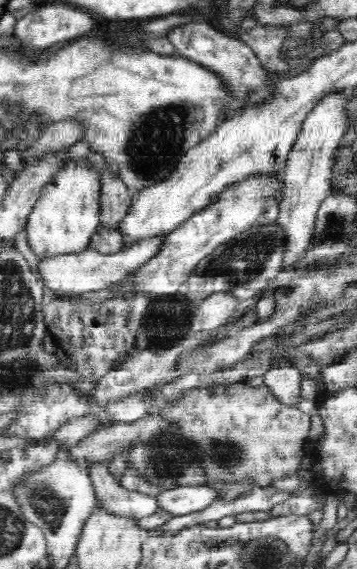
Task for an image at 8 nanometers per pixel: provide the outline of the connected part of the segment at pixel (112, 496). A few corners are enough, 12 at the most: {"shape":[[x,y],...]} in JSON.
{"shape":[[106,463],[87,470],[100,507],[139,519],[160,511],[157,497],[125,489]]}

